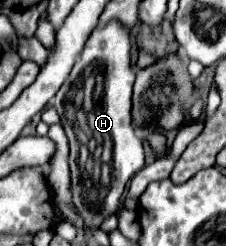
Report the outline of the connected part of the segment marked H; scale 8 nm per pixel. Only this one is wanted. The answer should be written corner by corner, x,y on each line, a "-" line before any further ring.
120,19
96,27
68,81
64,81
54,97
60,123
70,139
68,163
72,177
72,203
90,227
98,227
104,217
122,207
126,183
144,167
144,147
134,133
130,117
134,85
130,53
130,27
120,23

